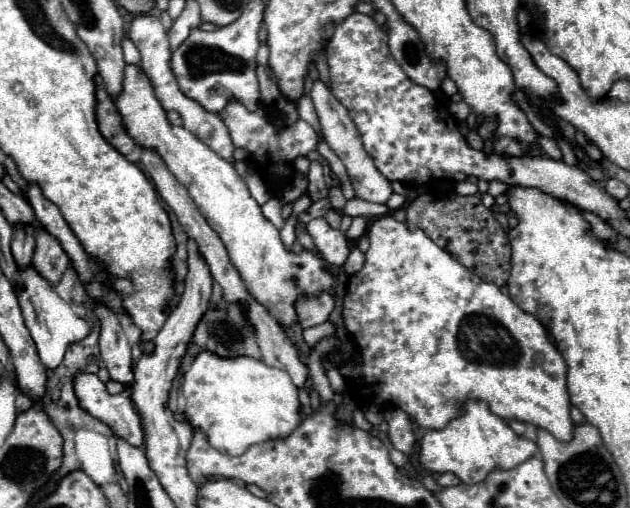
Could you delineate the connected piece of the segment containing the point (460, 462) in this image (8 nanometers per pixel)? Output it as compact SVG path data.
M467 401L465 415L453 419L445 429L427 431L421 441L421 465L435 473L455 473L465 485L477 485L491 471L513 469L537 453L537 443L517 435L501 417L491 413L485 401Z

